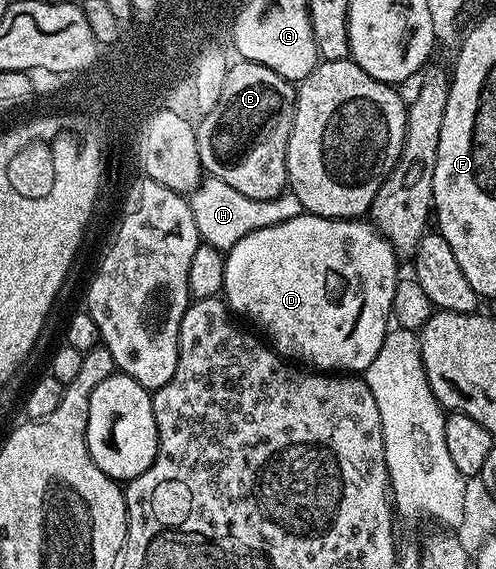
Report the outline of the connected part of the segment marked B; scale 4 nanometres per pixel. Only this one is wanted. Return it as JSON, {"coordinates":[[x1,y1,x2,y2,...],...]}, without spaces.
{"coordinates":[[237,61,230,66,215,109,196,124,197,152,206,176,227,181,247,197,273,199,286,190,287,141,293,124,297,92,294,84,258,63]]}

